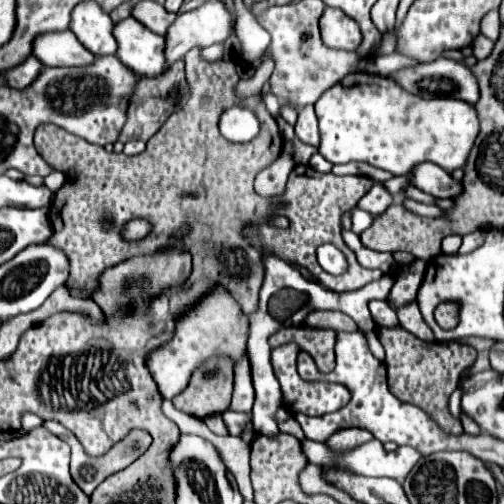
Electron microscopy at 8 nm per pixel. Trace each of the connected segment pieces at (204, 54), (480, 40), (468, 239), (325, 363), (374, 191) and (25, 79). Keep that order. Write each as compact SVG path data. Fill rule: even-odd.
M215 44L215 46L211 46L211 48L205 48L205 50L201 50L201 58L203 58L203 60L207 60L207 62L223 60L223 58L225 58L223 46L221 46L221 44Z
M479 34L471 48L473 48L473 54L475 54L477 60L485 60L485 58L491 54L491 48L493 48L493 46L495 46L495 44L493 44L491 40L487 40L483 34Z
M475 230L475 232L469 232L469 234L465 234L463 236L463 246L461 246L461 254L467 254L467 252L471 252L471 250L475 250L477 246L481 246L483 244L483 230Z
M293 326L293 328L283 328L275 334L269 336L269 346L275 350L281 344L287 342L297 342L301 350L309 352L315 360L320 372L329 373L335 367L335 330L331 328L313 328L313 326Z
M375 182L375 184L371 186L371 190L359 200L357 206L359 206L361 210L371 212L373 216L379 216L379 214L383 214L391 204L393 204L391 192L389 192L381 182Z
M29 56L23 64L19 64L17 68L13 68L11 72L5 74L5 80L11 88L17 88L17 90L25 90L27 86L31 86L31 82L35 82L35 78L39 76L39 72L43 70L45 66L39 64L39 60L35 60L35 56Z

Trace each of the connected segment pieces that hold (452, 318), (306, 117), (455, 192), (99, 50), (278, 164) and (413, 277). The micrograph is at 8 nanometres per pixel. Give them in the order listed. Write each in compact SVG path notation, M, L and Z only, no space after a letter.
M453 302L440 303L435 309L435 320L438 325L446 330L456 327L459 321L459 306Z
M313 106L301 108L299 110L299 120L295 124L295 134L301 142L319 148L319 126L317 126L317 116Z
M433 162L419 164L411 176L411 184L435 198L455 198L463 192L461 182Z
M95 2L77 4L71 14L69 30L75 32L79 42L95 56L117 54L117 42L113 38L113 22Z
M283 152L275 160L275 164L267 166L257 175L254 182L256 192L265 198L281 196L285 192L287 176L291 170L293 170L293 157Z
M413 260L413 264L403 266L401 276L395 280L395 284L387 296L387 304L393 310L399 310L415 300L417 290L423 282L423 272L425 272L425 262L421 262L421 260Z

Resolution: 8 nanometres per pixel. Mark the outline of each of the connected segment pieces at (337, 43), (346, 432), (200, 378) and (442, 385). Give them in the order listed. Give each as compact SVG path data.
M325 8L319 20L319 28L323 44L327 44L329 48L355 52L359 48L359 42L363 42L357 22L337 8Z
M346 428L335 432L335 434L327 440L327 444L329 444L333 450L349 450L349 448L353 448L353 446L357 446L357 444L363 444L363 442L371 440L371 438L373 438L373 436L371 436L371 432L367 430Z
M213 358L213 366L201 366L189 386L173 400L175 408L197 418L221 414L233 396L233 366L229 360Z
M379 326L377 334L387 352L387 374L389 374L391 394L395 394L401 402L409 402L425 410L441 428L445 428L445 432L461 434L463 432L461 422L449 414L447 400L459 386L461 372L465 372L469 366L475 364L477 350L469 344L457 344L457 342L427 344L403 328L391 330Z

